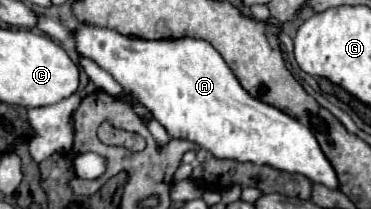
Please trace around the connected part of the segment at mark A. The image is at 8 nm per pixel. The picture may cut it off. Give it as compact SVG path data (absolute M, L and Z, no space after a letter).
M83 26L75 30L75 46L81 56L95 60L101 68L105 68L125 90L131 90L153 114L159 124L165 126L171 138L183 138L199 144L203 150L211 152L215 158L231 158L237 162L255 162L259 166L269 164L271 168L303 174L311 182L323 184L327 188L337 188L337 176L323 156L315 136L309 128L305 128L295 118L287 116L279 108L265 104L239 84L231 68L225 64L221 54L205 40L181 38L181 40L141 40L131 36L121 36L109 28Z

